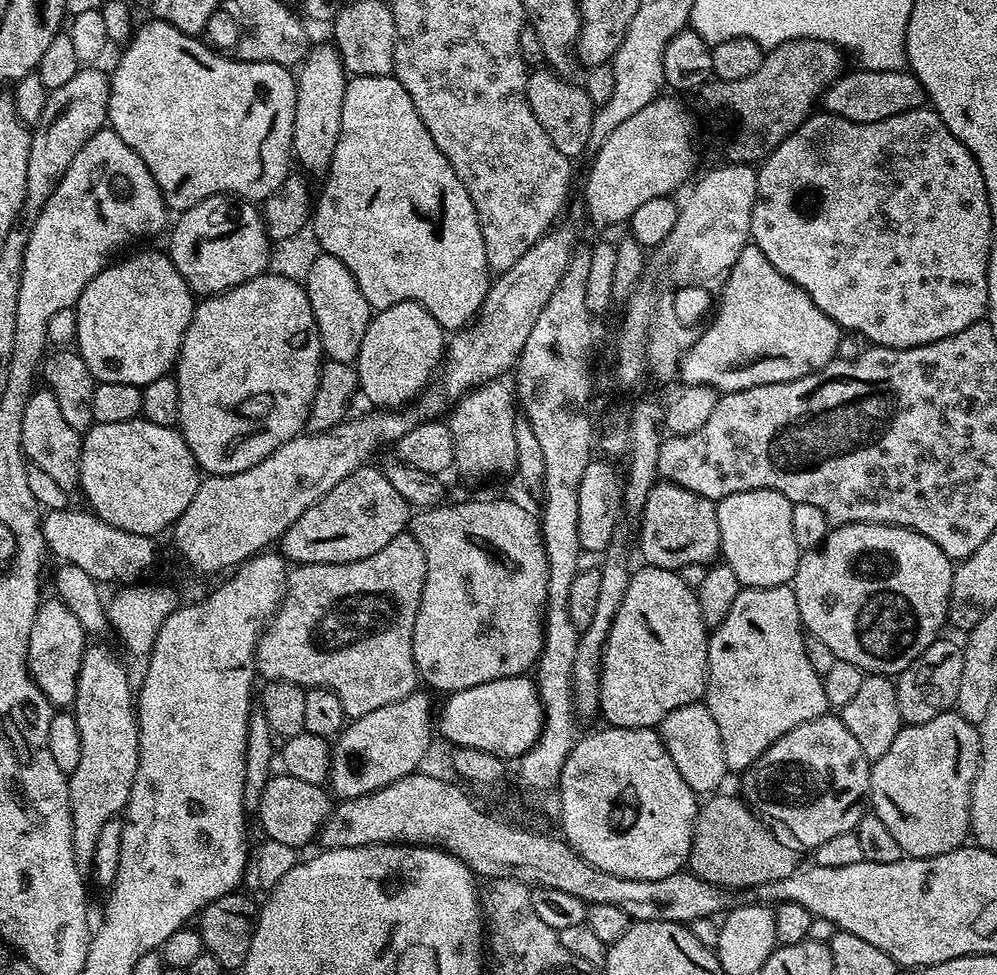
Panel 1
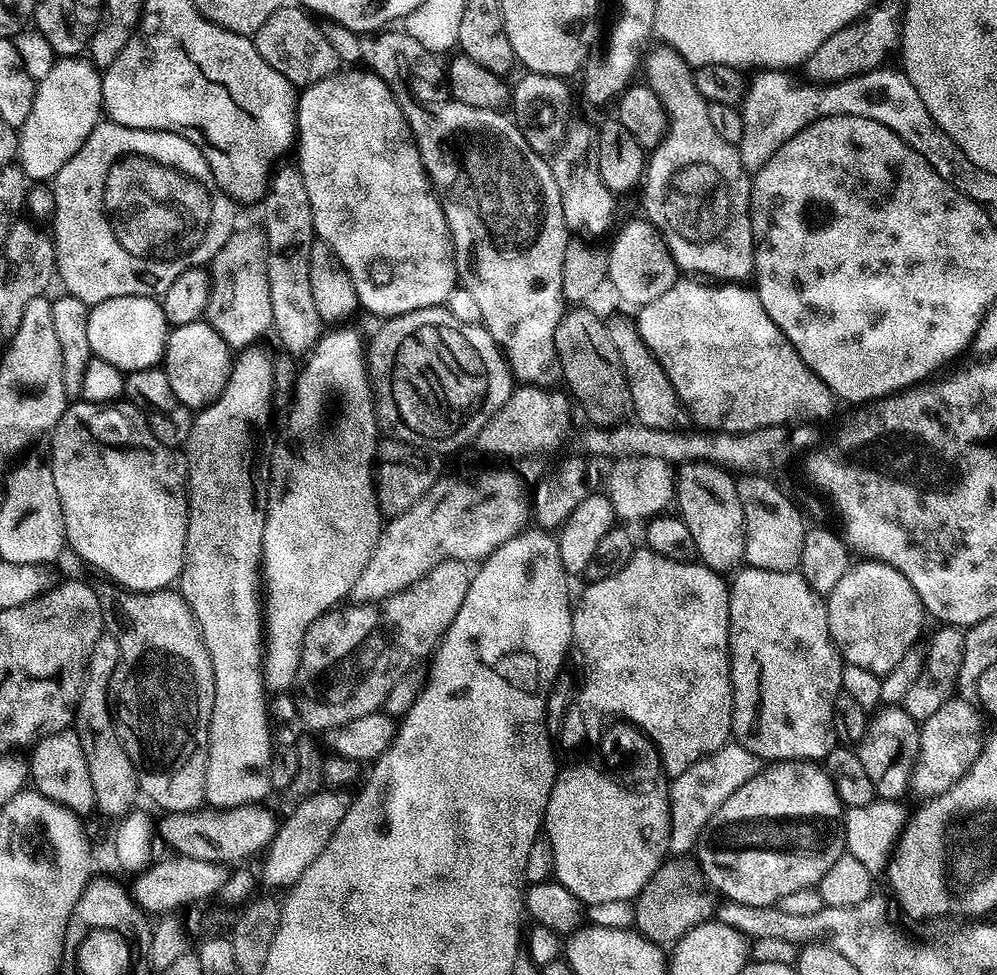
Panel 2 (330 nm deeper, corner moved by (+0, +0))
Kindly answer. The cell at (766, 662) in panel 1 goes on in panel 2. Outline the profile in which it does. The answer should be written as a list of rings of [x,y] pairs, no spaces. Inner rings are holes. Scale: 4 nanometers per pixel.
[[[744,566],[731,577],[728,590],[728,605],[730,606],[730,622],[728,623],[728,665],[732,667],[732,736],[735,743],[740,744],[750,754],[764,762],[779,762],[781,760],[811,760],[823,761],[832,748],[837,747],[836,733],[832,730],[832,715],[834,714],[834,698],[841,692],[842,670],[845,663],[836,644],[830,638],[828,625],[828,605],[825,597],[811,588],[799,571],[775,572]]]

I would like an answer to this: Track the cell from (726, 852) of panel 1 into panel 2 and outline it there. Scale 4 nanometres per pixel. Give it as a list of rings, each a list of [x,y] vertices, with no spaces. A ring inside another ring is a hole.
[[[676,854],[665,859],[660,869],[649,878],[640,895],[635,897],[635,904],[635,931],[641,932],[650,942],[672,946],[694,926],[713,919],[718,908],[718,896],[704,877],[699,863],[687,855]]]

